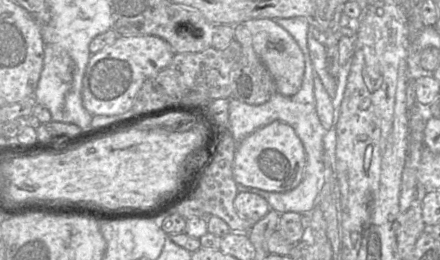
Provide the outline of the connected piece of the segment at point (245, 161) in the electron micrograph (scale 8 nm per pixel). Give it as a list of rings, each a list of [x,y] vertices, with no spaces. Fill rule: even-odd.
[[[274,121],[245,137],[237,146],[233,177],[237,184],[268,192],[287,192],[302,181],[307,163],[304,145],[294,128]]]

